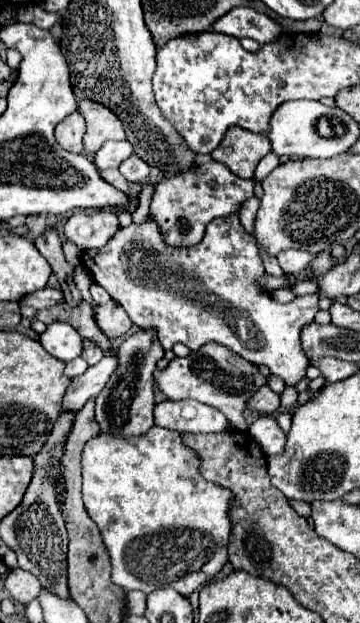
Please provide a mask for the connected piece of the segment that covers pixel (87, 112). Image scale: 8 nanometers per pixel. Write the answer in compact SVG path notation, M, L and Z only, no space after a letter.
M80 100L78 110L86 120L86 136L84 136L84 152L94 154L108 140L124 140L122 120L106 106L94 100Z

